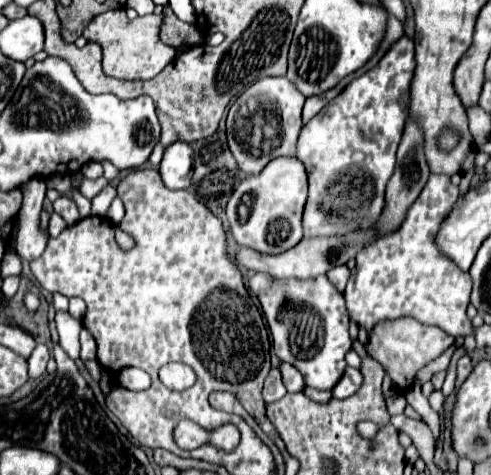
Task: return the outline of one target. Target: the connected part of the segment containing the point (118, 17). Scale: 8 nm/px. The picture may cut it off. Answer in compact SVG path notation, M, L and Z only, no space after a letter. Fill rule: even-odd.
M119 8L119 10L109 10L109 12L103 12L99 16L95 16L83 30L83 36L87 42L95 42L101 46L103 50L103 70L107 76L113 76L113 78L119 78L119 80L151 80L153 76L157 76L175 56L177 52L169 46L165 46L159 38L157 38L157 32L159 32L159 26L161 26L161 14L149 14L149 16L137 16L135 20L127 20L125 16L125 10Z

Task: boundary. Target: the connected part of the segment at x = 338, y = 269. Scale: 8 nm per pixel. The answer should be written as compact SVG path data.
M335 266L333 270L327 272L327 278L329 278L329 282L331 282L339 292L343 292L343 290L345 290L345 284L347 284L347 280L349 280L349 268L347 268L347 266Z

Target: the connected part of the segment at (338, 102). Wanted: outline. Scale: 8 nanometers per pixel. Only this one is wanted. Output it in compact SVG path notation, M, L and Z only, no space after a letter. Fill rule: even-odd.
M403 36L375 68L351 80L337 98L303 126L297 158L309 174L309 198L303 212L307 238L367 230L379 218L385 204L385 184L391 178L395 152L407 120L413 66L413 40ZM357 126L367 126L367 136Z

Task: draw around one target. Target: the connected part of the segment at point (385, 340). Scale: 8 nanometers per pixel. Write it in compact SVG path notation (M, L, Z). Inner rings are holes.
M401 318L397 322L383 322L381 326L375 326L373 332L369 332L367 354L383 364L399 390L407 390L413 384L417 370L441 356L453 342L455 338L437 326L425 326L413 318Z

